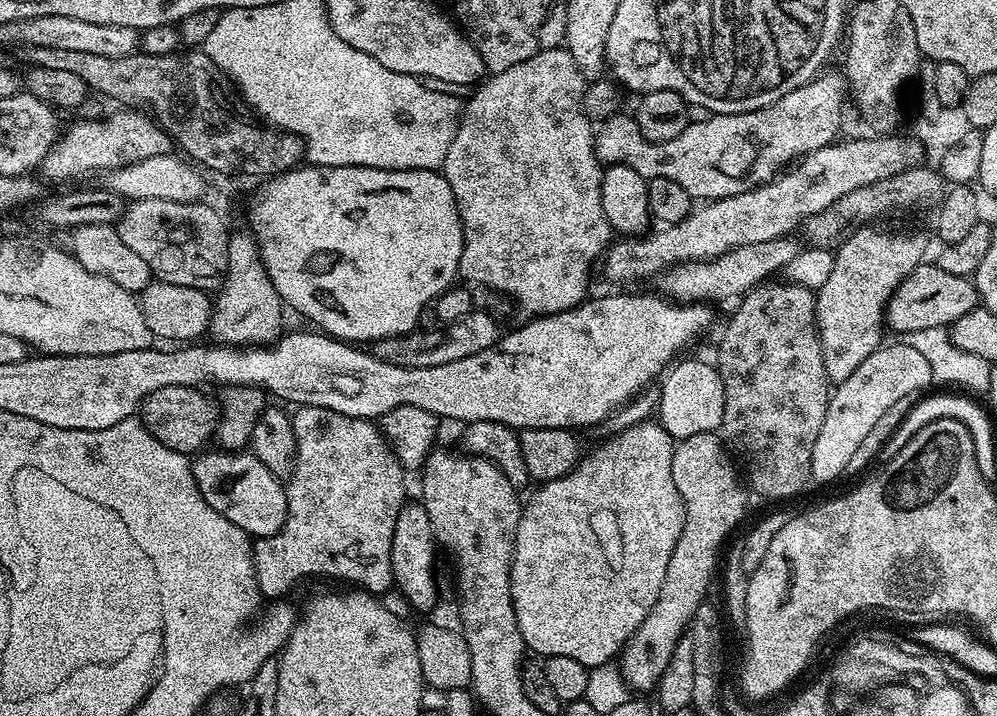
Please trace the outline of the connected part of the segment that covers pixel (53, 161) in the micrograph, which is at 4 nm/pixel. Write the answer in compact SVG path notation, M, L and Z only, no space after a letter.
M116 110L111 114L105 115L99 120L77 119L77 124L72 124L63 129L62 135L57 139L56 144L48 153L46 158L42 158L38 172L45 181L48 180L76 180L79 176L88 176L91 172L103 174L112 172L115 168L130 166L134 162L142 162L142 158L154 158L158 154L172 152L174 141L151 115L145 114L140 110Z

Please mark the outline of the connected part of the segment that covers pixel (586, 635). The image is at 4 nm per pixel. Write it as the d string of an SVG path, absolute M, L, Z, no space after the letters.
M655 419L644 420L641 424L632 424L621 430L617 436L612 436L601 448L585 455L574 470L570 470L562 478L554 478L550 482L540 484L537 492L523 505L516 541L512 543L512 565L510 566L510 598L514 602L514 618L518 622L520 636L524 640L525 649L529 653L537 652L537 657L547 658L561 656L575 658L589 670L607 665L620 656L624 644L635 634L643 620L650 614L651 607L659 596L662 580L666 575L670 556L682 534L684 524L683 500L674 486L671 473L671 458L674 439Z

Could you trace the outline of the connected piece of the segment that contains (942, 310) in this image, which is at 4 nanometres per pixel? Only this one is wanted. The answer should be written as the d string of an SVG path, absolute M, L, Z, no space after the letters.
M925 262L920 264L894 290L888 300L886 324L897 334L914 330L930 330L931 328L948 328L962 314L970 314L980 304L980 296L976 292L975 283L969 277L958 274L946 274L939 263Z

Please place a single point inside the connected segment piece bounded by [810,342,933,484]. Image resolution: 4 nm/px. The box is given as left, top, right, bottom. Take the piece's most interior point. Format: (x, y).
(895, 371)

